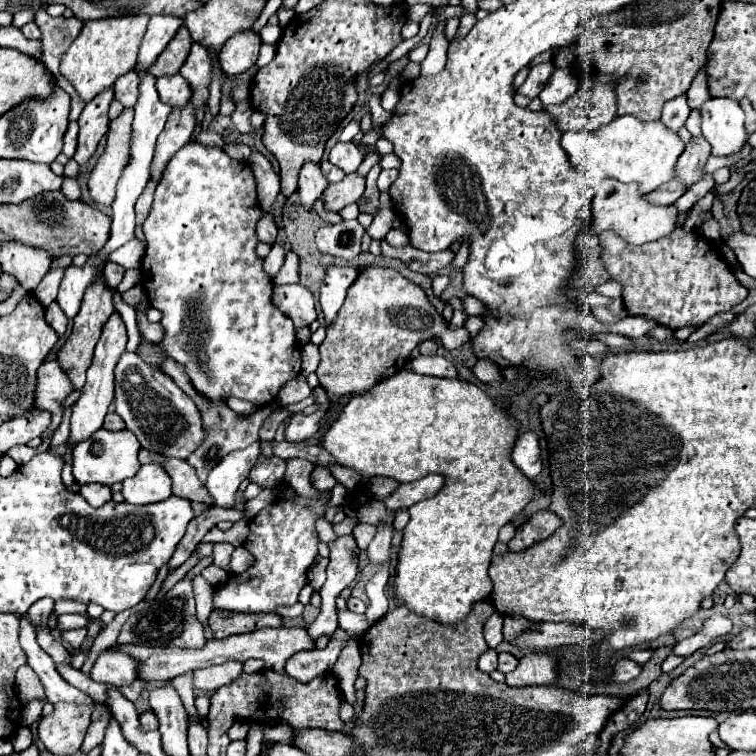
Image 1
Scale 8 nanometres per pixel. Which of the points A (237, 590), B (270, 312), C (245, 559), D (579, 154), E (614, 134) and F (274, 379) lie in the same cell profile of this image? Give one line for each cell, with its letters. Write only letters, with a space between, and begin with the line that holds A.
A
B F
C
D E

